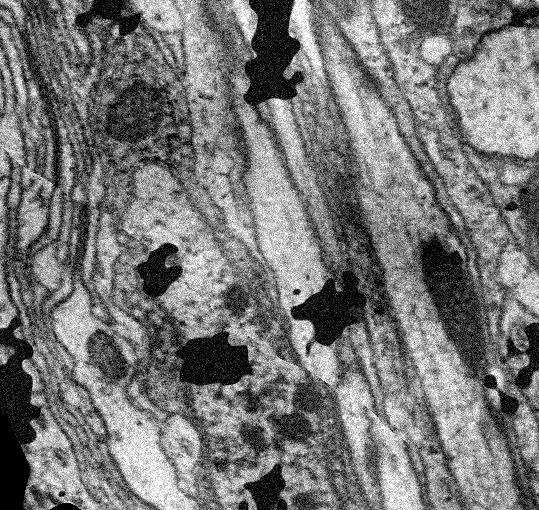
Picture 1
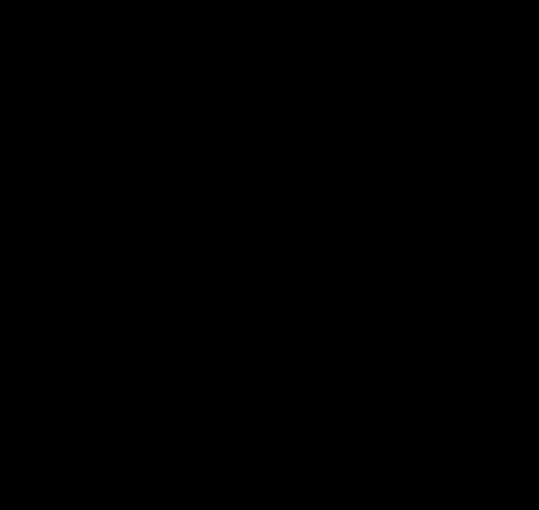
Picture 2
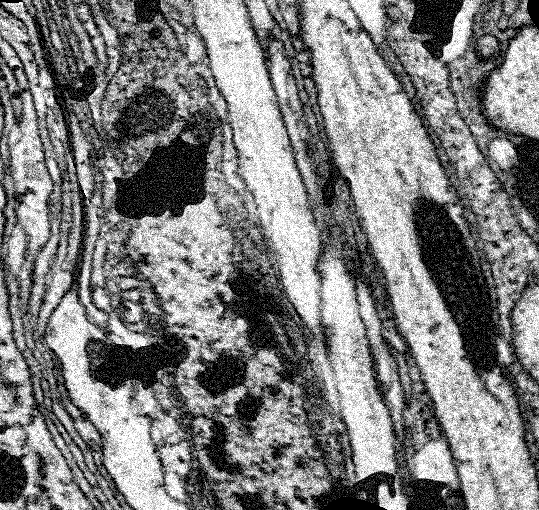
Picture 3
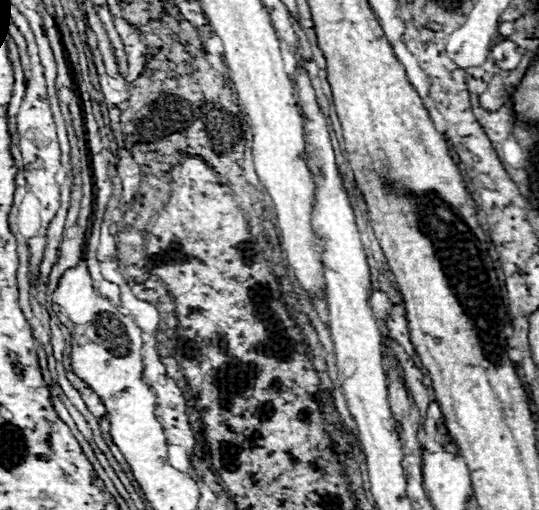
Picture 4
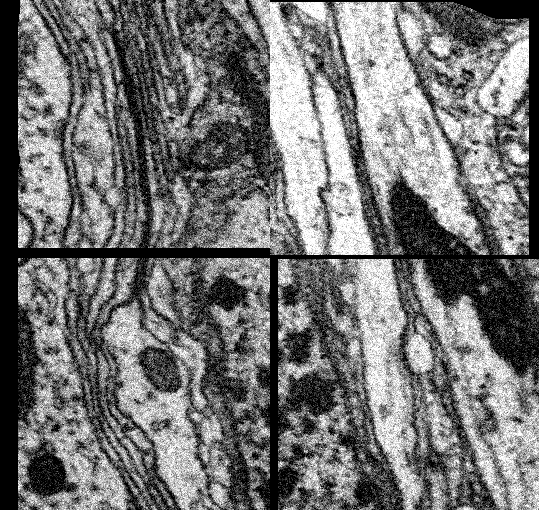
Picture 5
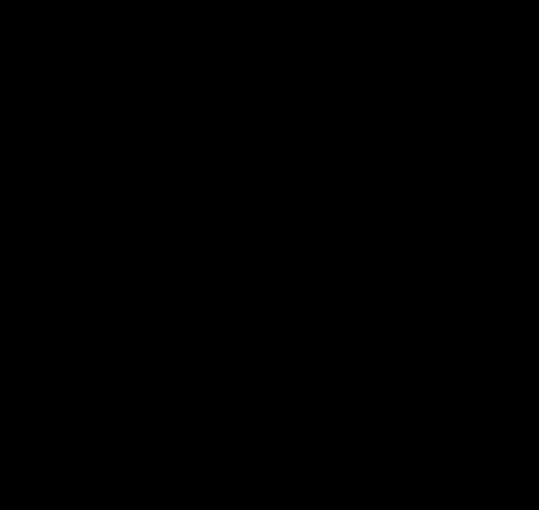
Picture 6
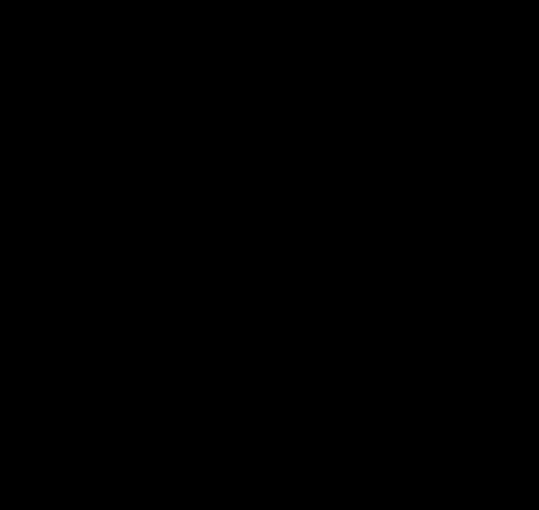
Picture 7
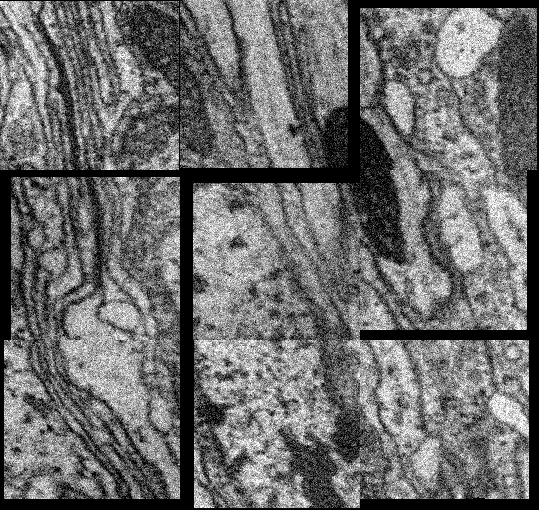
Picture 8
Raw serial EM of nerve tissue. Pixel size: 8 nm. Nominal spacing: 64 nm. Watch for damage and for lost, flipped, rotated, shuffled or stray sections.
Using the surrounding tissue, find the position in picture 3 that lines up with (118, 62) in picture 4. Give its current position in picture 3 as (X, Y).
(100, 60)

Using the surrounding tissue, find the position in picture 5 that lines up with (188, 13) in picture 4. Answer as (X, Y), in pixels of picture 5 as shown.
(248, 42)

